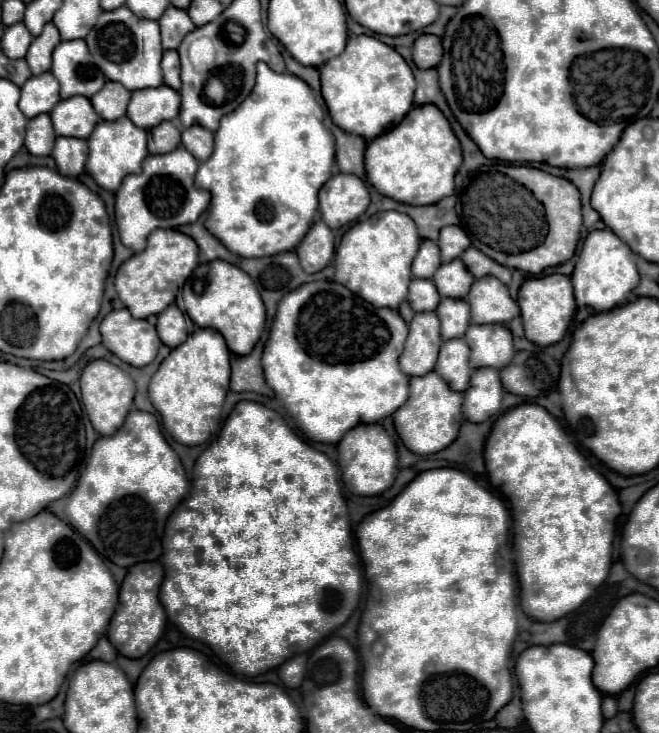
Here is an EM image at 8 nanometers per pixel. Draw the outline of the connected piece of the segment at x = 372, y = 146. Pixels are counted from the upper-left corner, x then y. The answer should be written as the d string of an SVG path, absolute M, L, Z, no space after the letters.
M413 107L391 131L367 143L365 171L369 183L385 197L409 205L431 205L453 195L453 177L461 165L461 145L439 107Z

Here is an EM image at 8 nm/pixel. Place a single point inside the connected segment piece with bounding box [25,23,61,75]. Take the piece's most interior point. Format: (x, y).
(39, 55)

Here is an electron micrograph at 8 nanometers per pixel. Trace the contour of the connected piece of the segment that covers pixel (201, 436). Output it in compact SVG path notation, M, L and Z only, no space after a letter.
M195 329L159 365L149 383L149 399L159 411L169 435L183 445L206 443L219 423L221 407L229 389L229 349L215 329Z

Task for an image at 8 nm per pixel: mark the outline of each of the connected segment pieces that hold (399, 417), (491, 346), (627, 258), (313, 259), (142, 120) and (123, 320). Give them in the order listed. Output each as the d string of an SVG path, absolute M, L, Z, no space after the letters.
M435 371L423 377L411 377L409 401L393 415L395 431L409 451L419 455L437 453L449 447L457 437L461 425L461 403L463 395L459 391L451 391L451 387L447 387L447 383L443 383Z
M489 323L487 327L471 325L463 337L471 349L471 367L495 367L501 369L511 363L513 333L501 323Z
M597 229L591 231L583 243L579 261L571 275L575 287L575 299L579 307L593 307L595 311L607 311L617 305L623 305L629 293L639 283L639 273L635 267L635 255L613 231Z
M315 221L303 237L303 241L299 243L299 247L295 249L303 271L307 273L321 271L333 257L333 251L333 233L323 221Z
M167 85L137 89L131 93L131 103L127 107L127 117L143 129L153 129L161 121L171 121L179 115L181 97L175 89Z
M125 307L111 311L101 321L99 331L103 345L133 367L149 365L161 347L155 327L147 319L135 319Z

